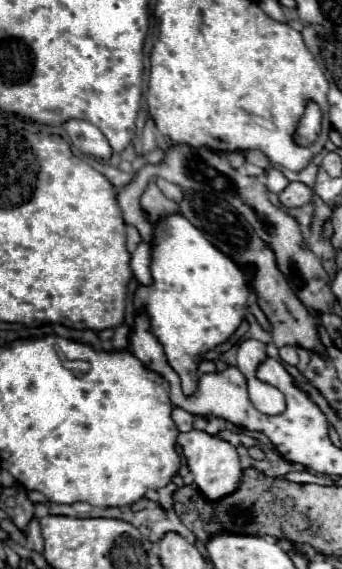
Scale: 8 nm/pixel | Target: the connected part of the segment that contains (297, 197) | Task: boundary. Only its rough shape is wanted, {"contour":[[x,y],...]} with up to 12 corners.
{"contour":[[299,181],[279,193],[287,209],[303,207],[313,199],[313,191]]}

